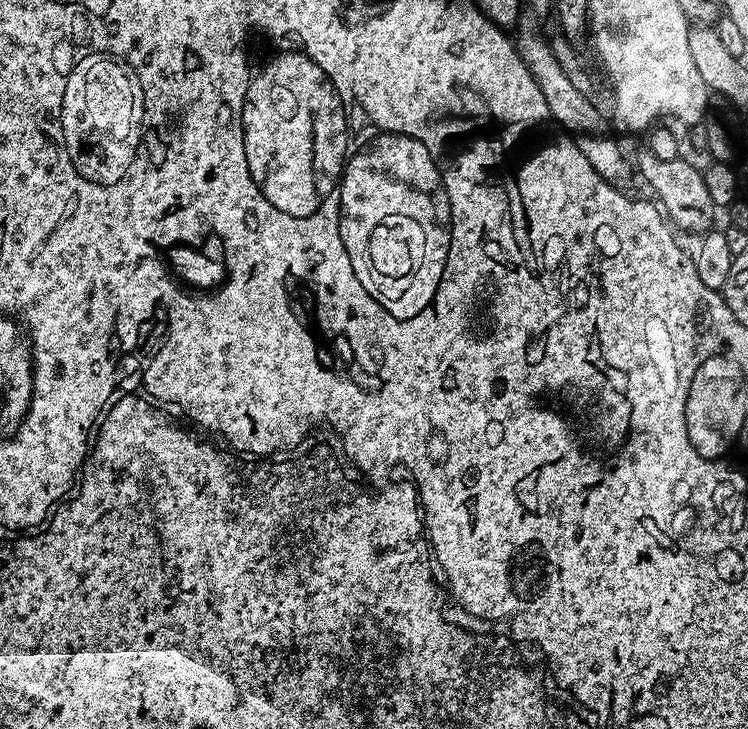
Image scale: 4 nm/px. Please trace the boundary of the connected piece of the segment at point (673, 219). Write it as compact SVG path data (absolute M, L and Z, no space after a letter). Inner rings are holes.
M640 144L635 152L636 164L634 160L634 166L638 168L643 180L656 192L658 198L657 201L664 209L665 215L669 218L669 221L679 230L682 229L686 232L692 232L698 234L697 236L707 233L715 224L714 214L716 214L716 207L713 199L710 198L710 192L706 187L705 178L702 172L697 170L696 167L691 166L690 163L684 159L662 159L658 158L656 154L647 146L647 144Z

